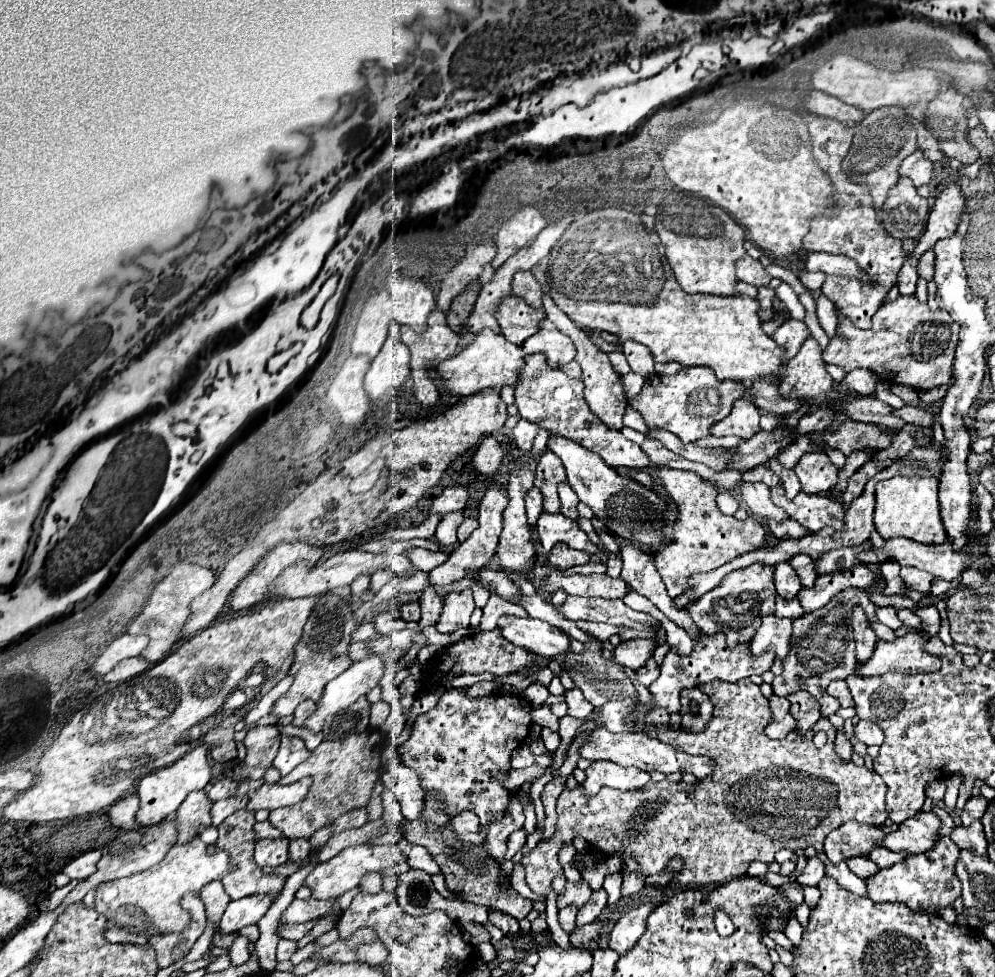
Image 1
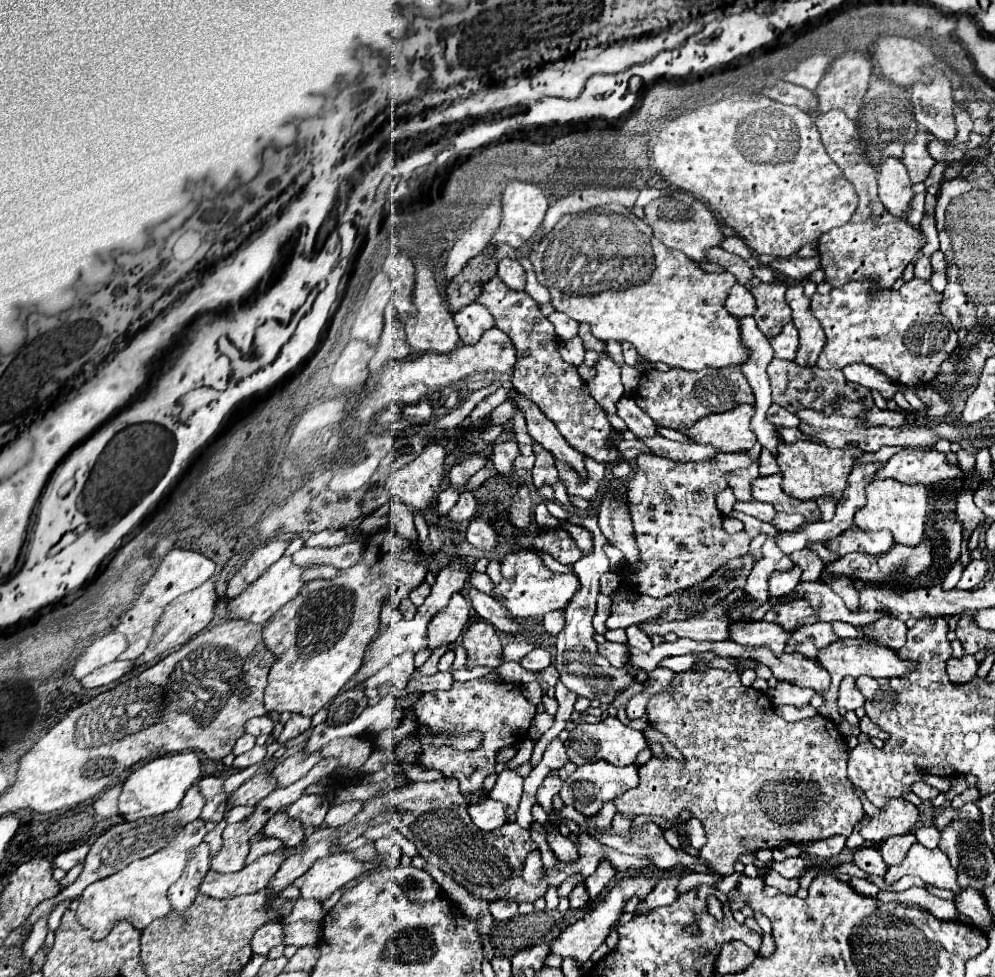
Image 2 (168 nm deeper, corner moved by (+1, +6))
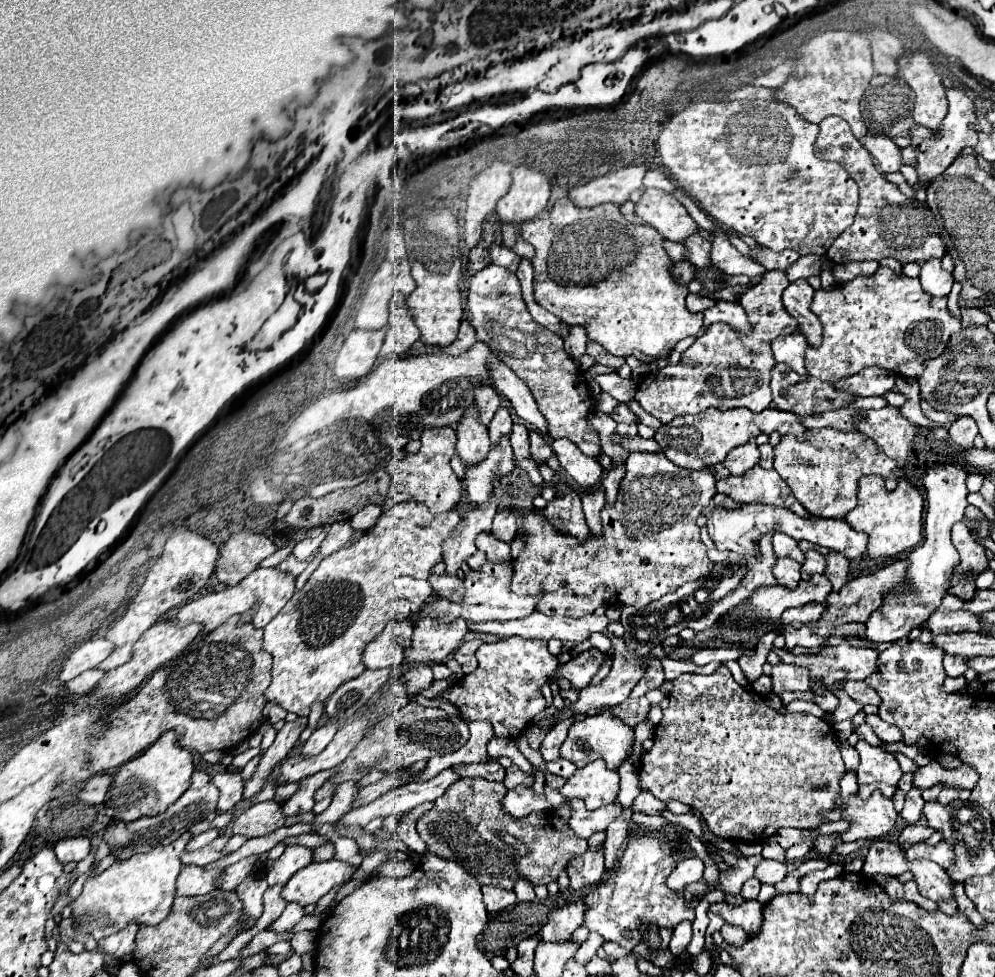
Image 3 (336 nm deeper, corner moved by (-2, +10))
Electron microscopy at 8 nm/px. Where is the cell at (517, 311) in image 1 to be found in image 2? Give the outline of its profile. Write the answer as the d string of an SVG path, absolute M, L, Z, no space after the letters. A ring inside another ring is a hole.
M498 276L482 284L482 292L476 300L488 308L488 312L494 316L494 326L502 330L516 346L516 366L512 368L514 388L530 398L556 424L572 448L594 458L596 462L618 462L620 454L616 446L606 446L606 440L612 436L612 426L606 420L604 410L588 394L588 386L580 380L578 370L560 358L558 338L548 318L540 314L538 304L526 292L508 288Z

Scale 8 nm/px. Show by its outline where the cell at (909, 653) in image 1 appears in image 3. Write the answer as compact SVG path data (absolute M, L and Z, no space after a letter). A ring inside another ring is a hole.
M841 642L839 646L829 646L819 650L817 654L799 654L793 655L786 649L778 649L773 647L773 651L780 657L781 662L786 664L796 664L798 666L805 666L809 668L809 672L817 674L819 684L815 684L817 688L823 688L825 692L829 692L829 688L823 684L821 674L829 674L829 672L837 672L843 670L845 672L845 680L865 680L867 676L871 676L873 672L877 672L877 652L873 648L855 648L849 642Z

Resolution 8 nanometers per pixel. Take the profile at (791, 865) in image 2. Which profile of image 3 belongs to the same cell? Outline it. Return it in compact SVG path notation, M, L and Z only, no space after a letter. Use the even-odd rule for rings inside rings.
M763 860L755 870L755 876L763 884L777 884L785 878L785 874L787 874L787 862L779 860Z

